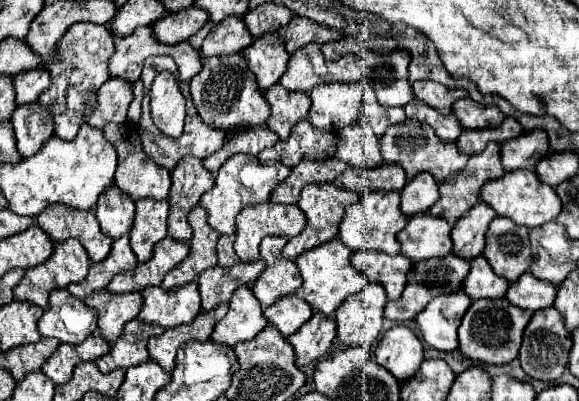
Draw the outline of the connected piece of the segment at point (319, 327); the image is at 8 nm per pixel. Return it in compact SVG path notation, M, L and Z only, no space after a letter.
M313 313L313 317L297 333L289 337L289 343L295 349L297 367L305 367L321 359L329 351L333 339L335 339L335 319L321 313Z

